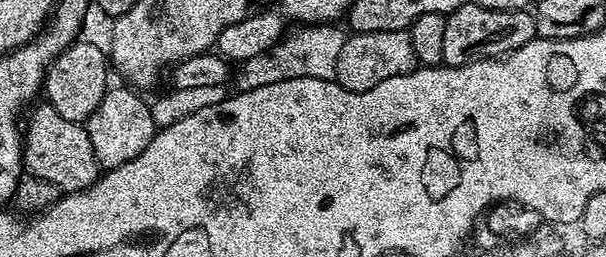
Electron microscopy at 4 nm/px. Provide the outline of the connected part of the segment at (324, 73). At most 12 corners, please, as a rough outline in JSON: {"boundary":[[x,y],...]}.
{"boundary":[[306,24],[234,70],[235,89],[333,81],[345,31]]}

